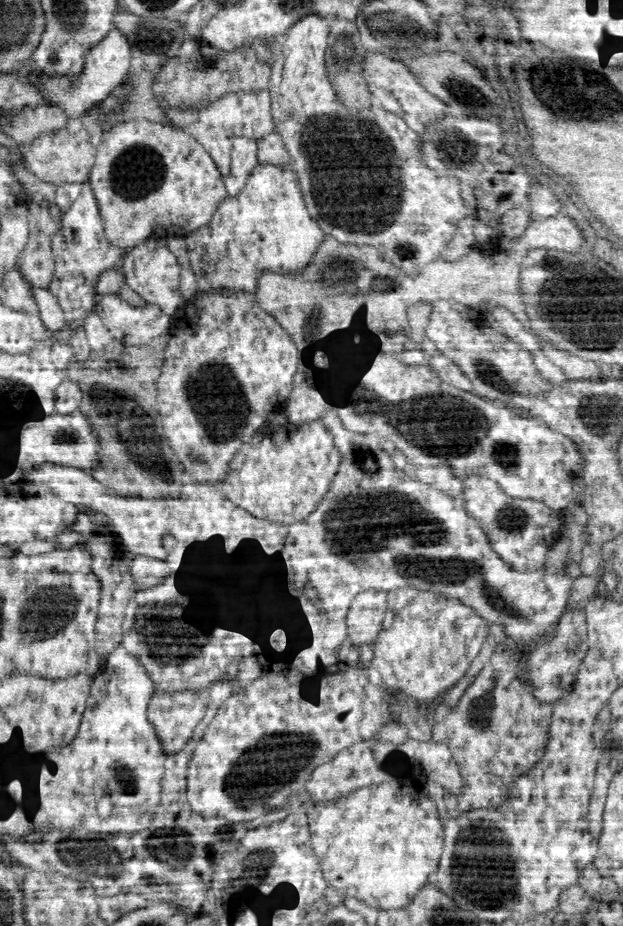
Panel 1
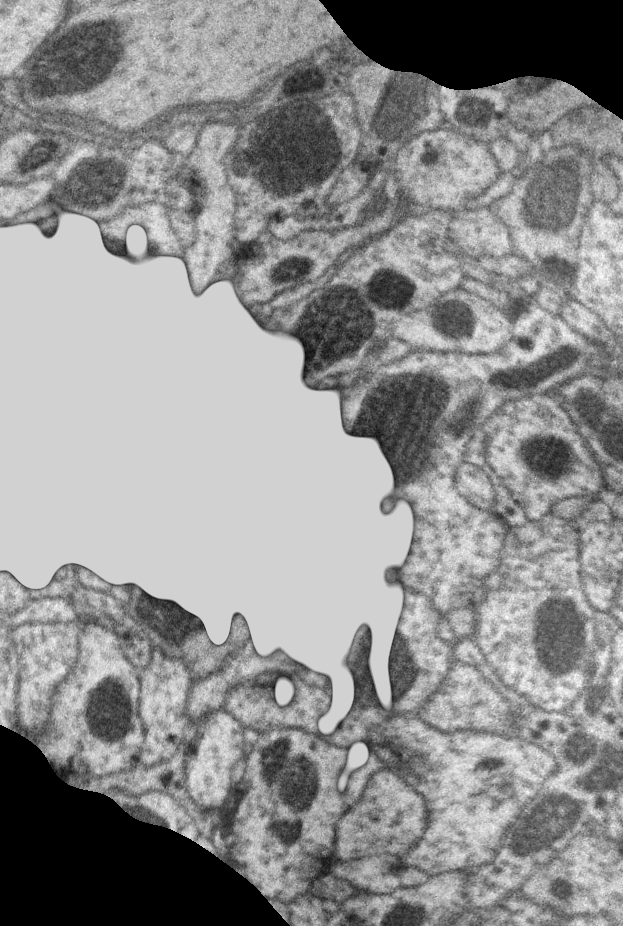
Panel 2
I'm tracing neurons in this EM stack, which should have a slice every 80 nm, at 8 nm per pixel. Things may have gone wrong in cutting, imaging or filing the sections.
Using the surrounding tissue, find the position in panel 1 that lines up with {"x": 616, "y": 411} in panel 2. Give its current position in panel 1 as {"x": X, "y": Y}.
{"x": 505, "y": 698}

